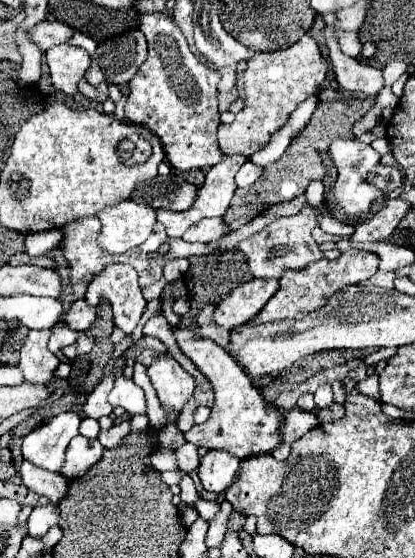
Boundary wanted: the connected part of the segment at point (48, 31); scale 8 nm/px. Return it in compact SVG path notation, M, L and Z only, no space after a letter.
M43 21L31 31L31 35L33 35L33 41L41 47L41 51L47 51L53 45L67 43L73 37L73 29L59 21L53 21L53 23Z

